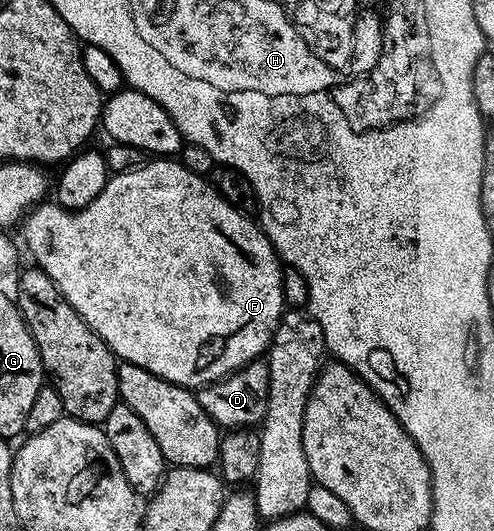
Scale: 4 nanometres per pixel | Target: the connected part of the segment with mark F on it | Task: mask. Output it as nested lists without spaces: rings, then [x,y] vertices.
[[[152,158],[129,172],[109,175],[106,186],[90,206],[69,210],[61,208],[55,202],[41,202],[24,217],[24,244],[33,256],[35,267],[41,268],[58,286],[70,306],[90,325],[106,342],[106,346],[123,363],[142,366],[150,374],[166,382],[176,384],[179,388],[199,390],[208,384],[244,368],[251,360],[259,360],[267,353],[281,317],[286,311],[282,278],[284,268],[277,256],[274,246],[268,240],[263,227],[252,221],[249,213],[242,212],[216,189],[215,183],[205,177],[194,174],[185,164],[176,158]]]

